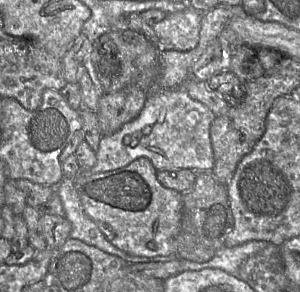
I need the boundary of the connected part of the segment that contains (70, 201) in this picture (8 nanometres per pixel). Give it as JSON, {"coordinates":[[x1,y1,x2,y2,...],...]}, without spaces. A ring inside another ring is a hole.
{"coordinates":[[63,177,56,186,56,192,63,204,65,217,72,226,70,238,95,246,106,253,122,258,128,263,158,263,169,261,176,257,176,254,155,257,133,256,112,245,95,222,85,214,78,192,74,186,74,178]]}

